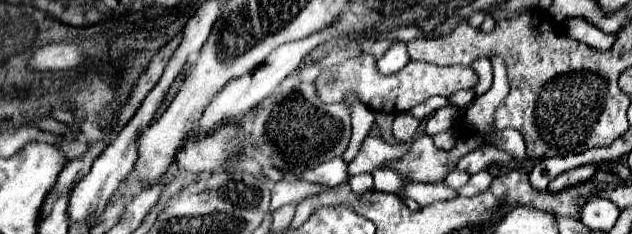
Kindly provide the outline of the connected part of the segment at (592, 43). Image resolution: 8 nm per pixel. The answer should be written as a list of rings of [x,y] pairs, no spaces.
[[[575,17],[575,19],[567,19],[565,21],[567,25],[567,35],[575,41],[581,41],[589,47],[595,47],[599,51],[605,51],[605,49],[611,49],[613,43],[615,43],[615,35],[609,35],[609,33],[603,33],[599,27],[591,25],[587,19],[583,17]]]

